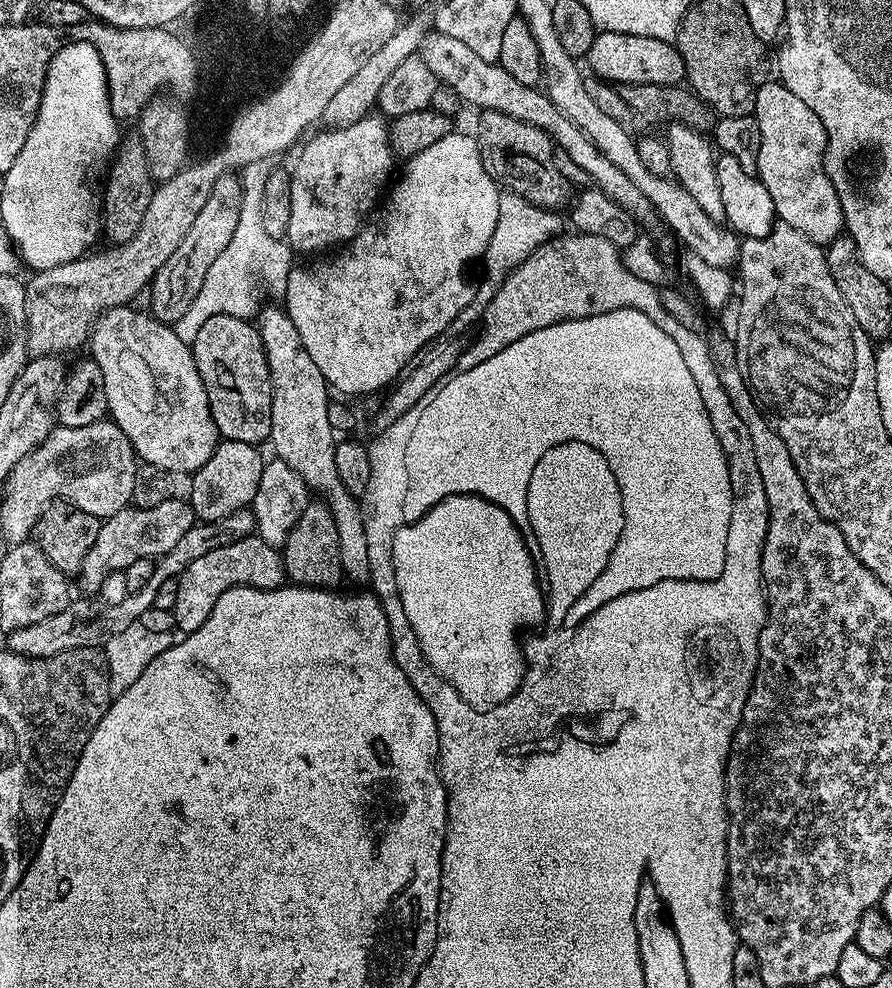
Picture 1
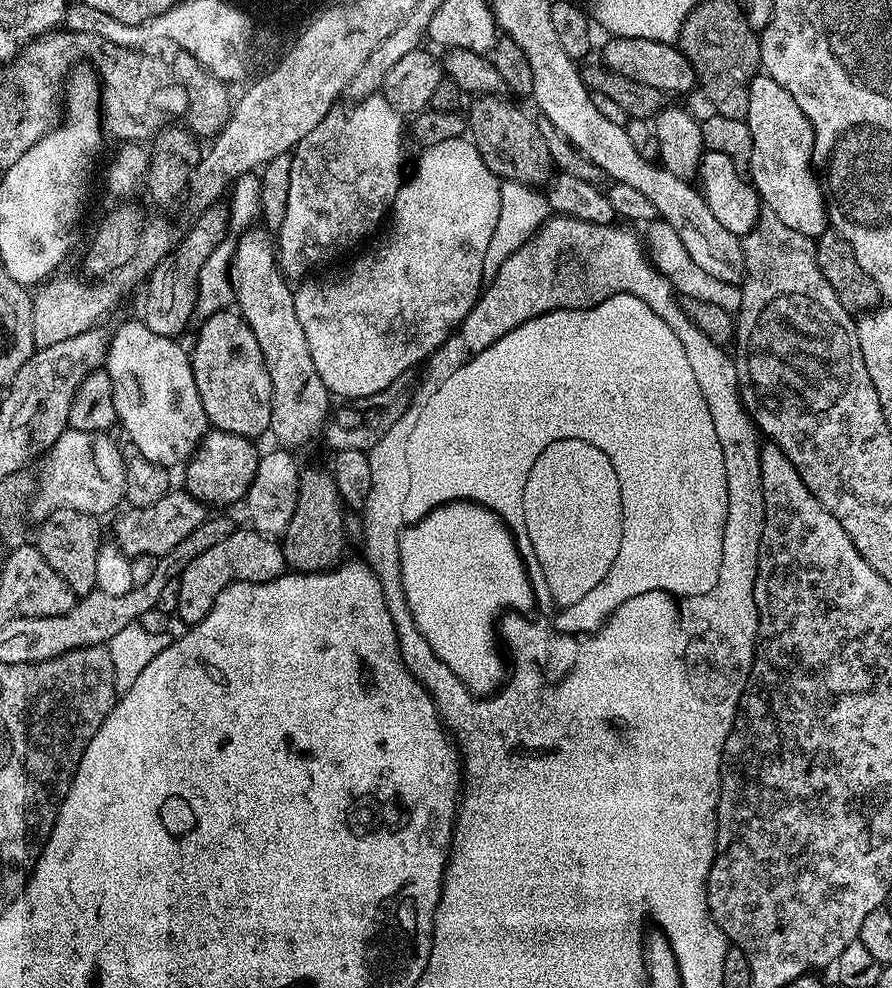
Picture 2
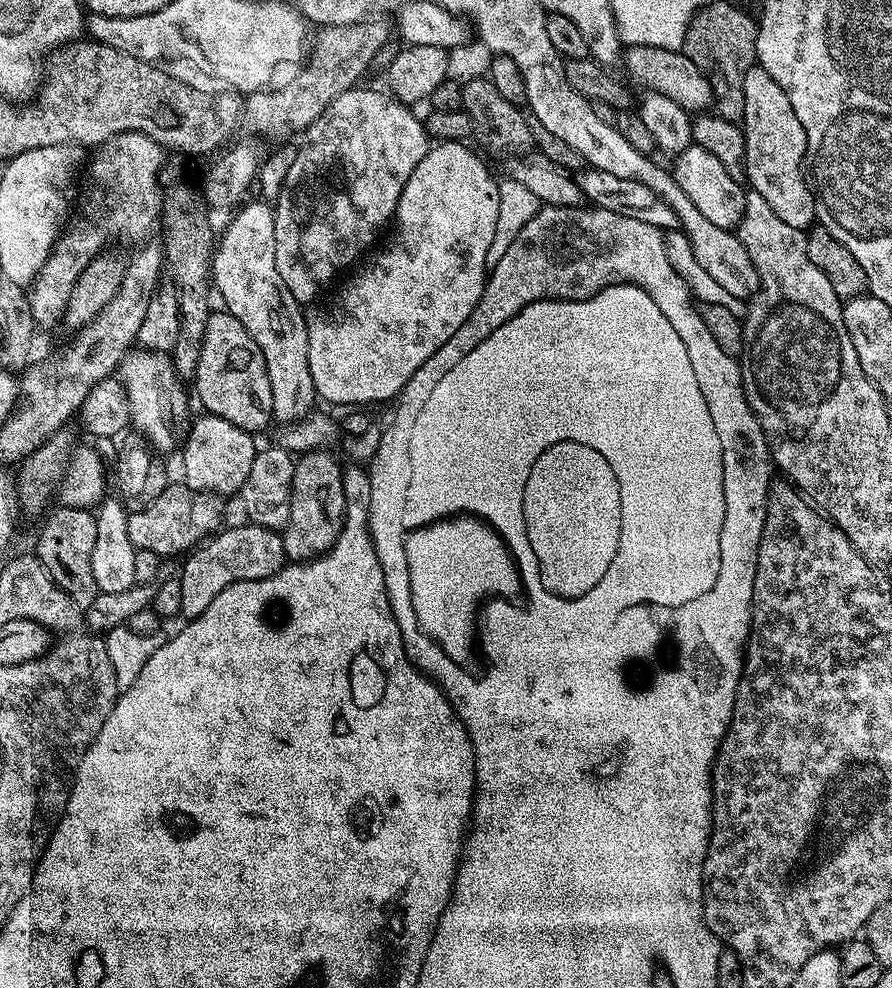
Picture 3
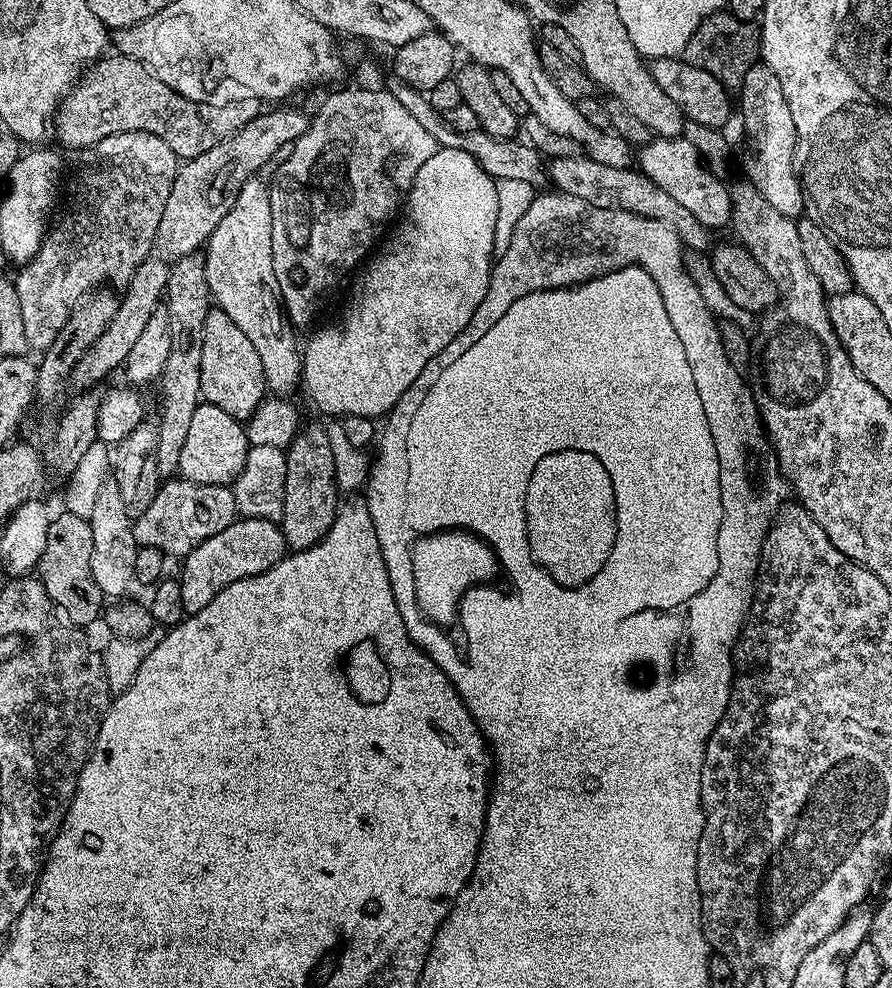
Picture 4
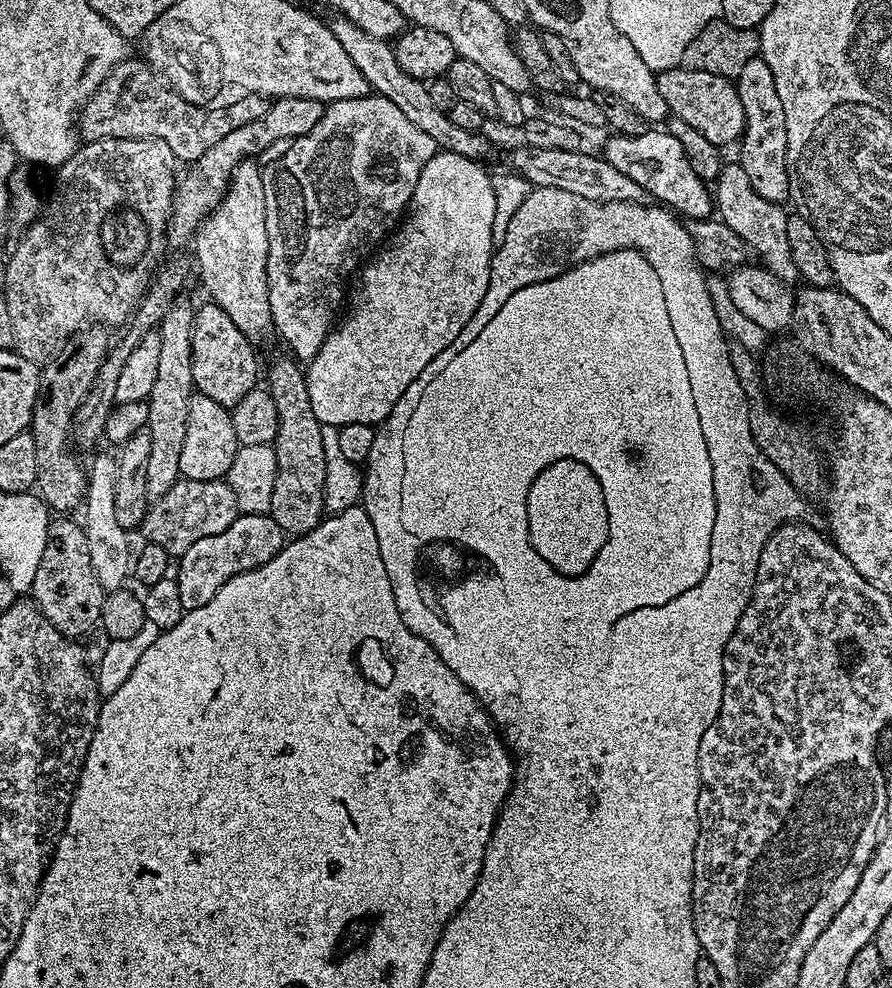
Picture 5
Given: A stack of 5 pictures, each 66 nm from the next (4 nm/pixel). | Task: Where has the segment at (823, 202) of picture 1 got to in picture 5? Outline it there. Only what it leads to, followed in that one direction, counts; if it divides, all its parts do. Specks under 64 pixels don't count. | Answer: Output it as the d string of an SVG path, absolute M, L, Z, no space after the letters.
M757 58L746 62L746 66L742 66L742 74L734 77L734 83L738 90L738 98L742 98L742 110L744 111L744 134L738 144L738 149L740 148L738 163L750 177L750 186L754 186L754 190L758 190L762 198L773 202L784 202L784 199L789 199L790 196L788 163L786 162L788 153L786 113L782 111L782 101L778 99L778 89L774 86L774 74L770 74L770 66L766 66L764 60Z

